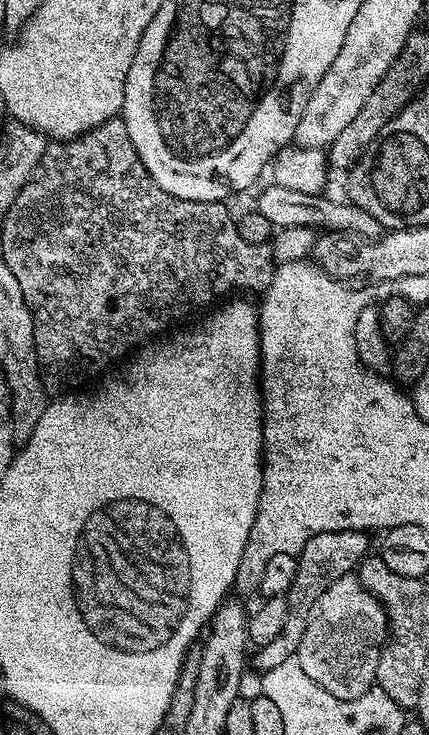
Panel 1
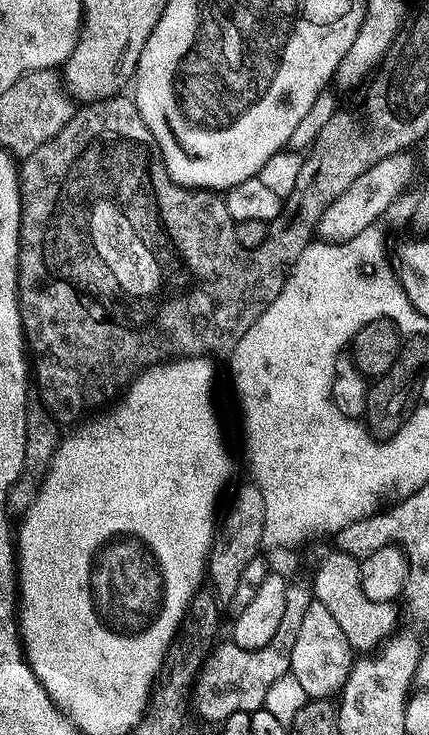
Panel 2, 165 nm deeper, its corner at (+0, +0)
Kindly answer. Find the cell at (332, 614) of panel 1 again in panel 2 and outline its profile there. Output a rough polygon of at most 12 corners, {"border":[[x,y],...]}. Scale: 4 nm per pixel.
{"border":[[312,603],[290,674],[310,698],[335,697],[354,650],[334,614]]}

